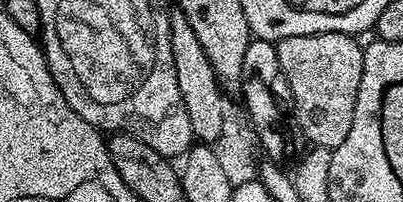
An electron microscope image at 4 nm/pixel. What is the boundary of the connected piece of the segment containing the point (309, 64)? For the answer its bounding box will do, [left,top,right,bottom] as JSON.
[276,33,365,151]

